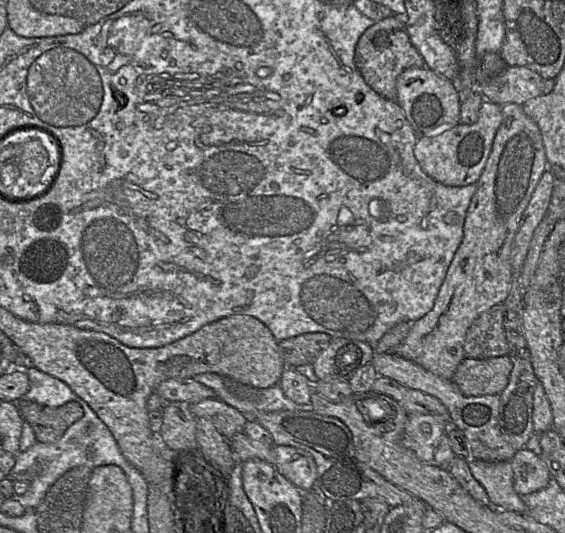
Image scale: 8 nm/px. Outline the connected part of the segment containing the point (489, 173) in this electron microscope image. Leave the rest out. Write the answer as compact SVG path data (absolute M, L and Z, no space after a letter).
M505 103L501 105L501 113L502 122L465 216L462 242L447 269L434 305L425 316L411 324L408 335L398 346L386 352L414 362L448 380L452 380L457 367L466 358L464 342L472 323L493 305L503 303L508 296L515 274L510 264L512 244L532 193L549 166L540 130L524 113L522 105Z

